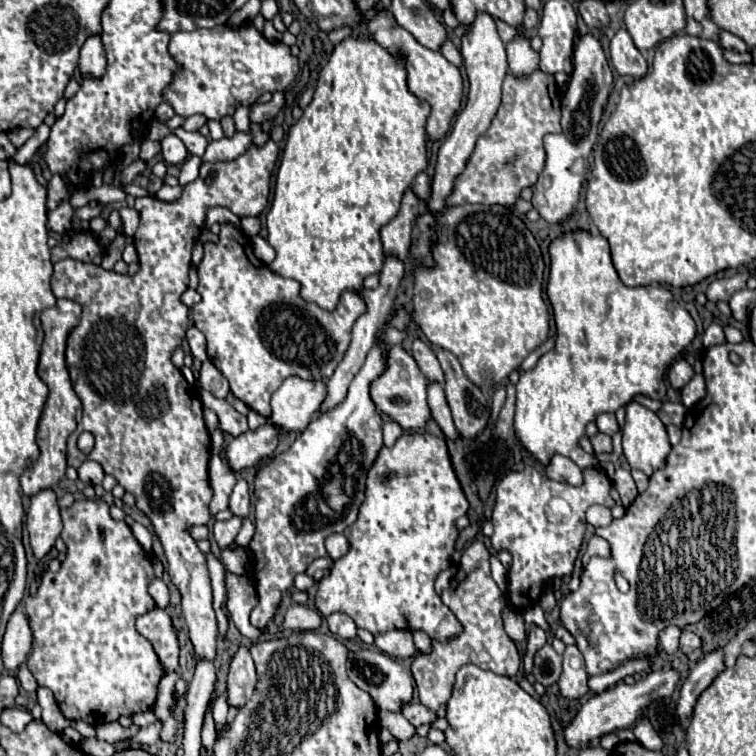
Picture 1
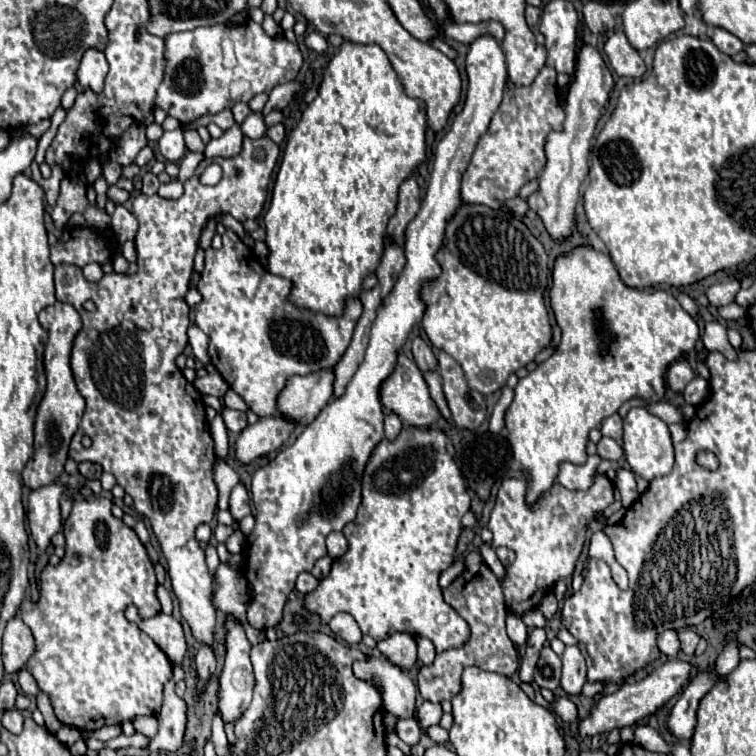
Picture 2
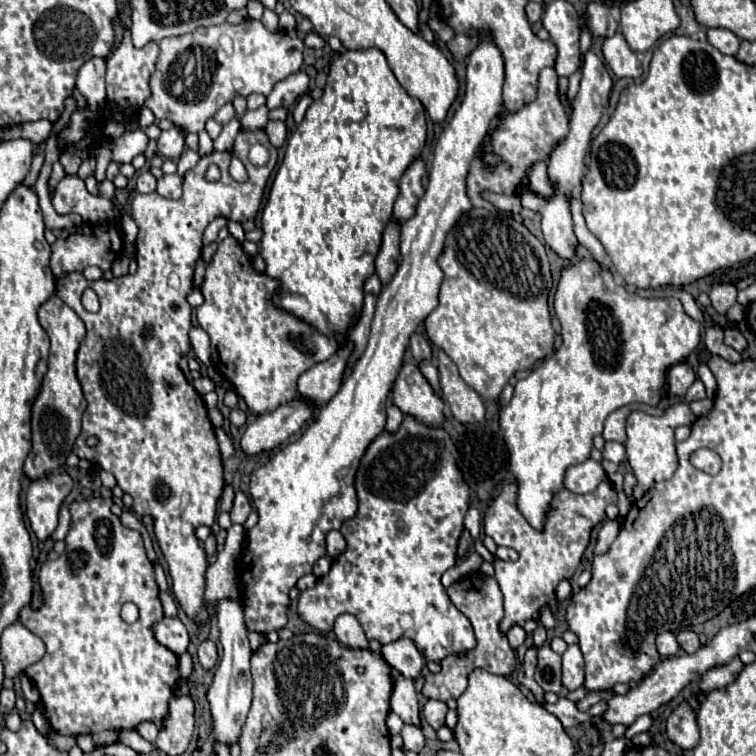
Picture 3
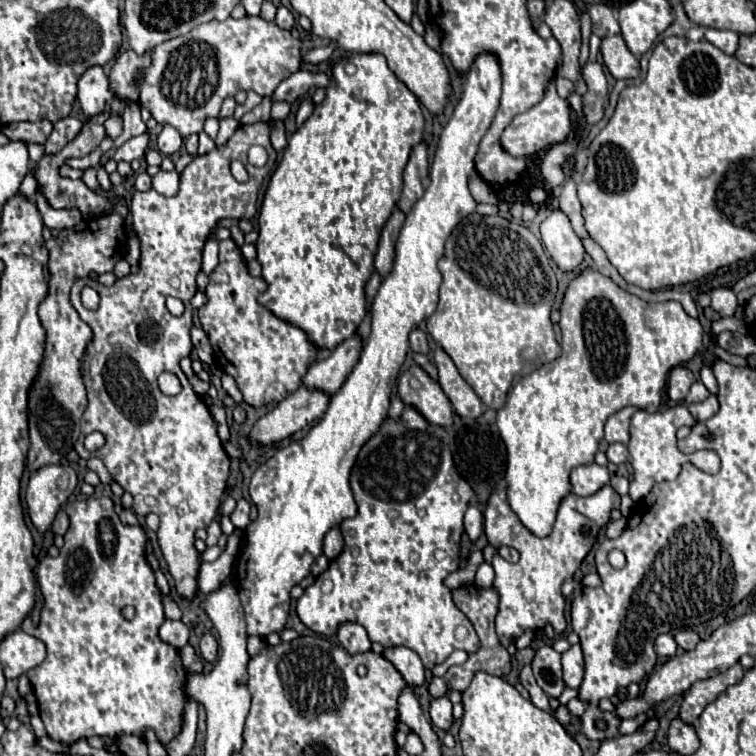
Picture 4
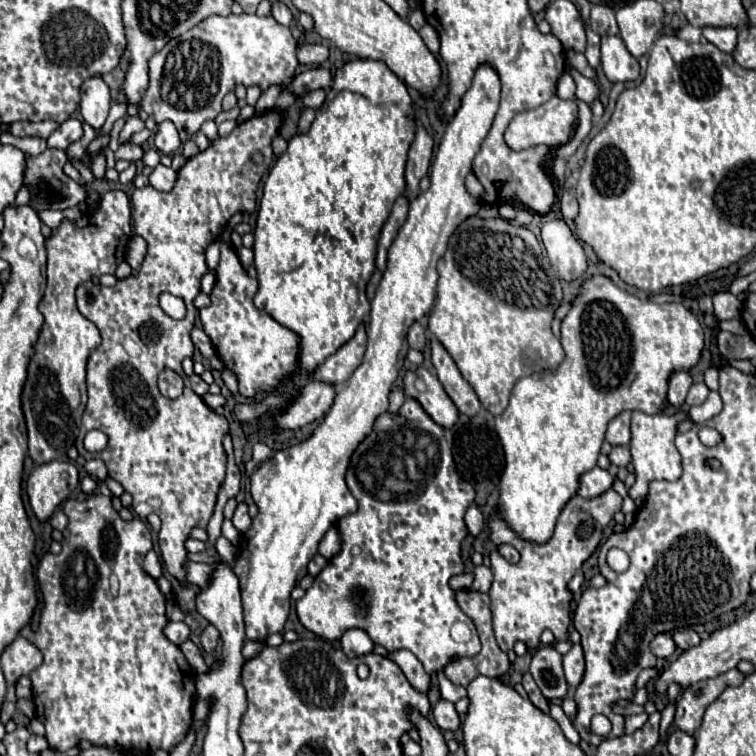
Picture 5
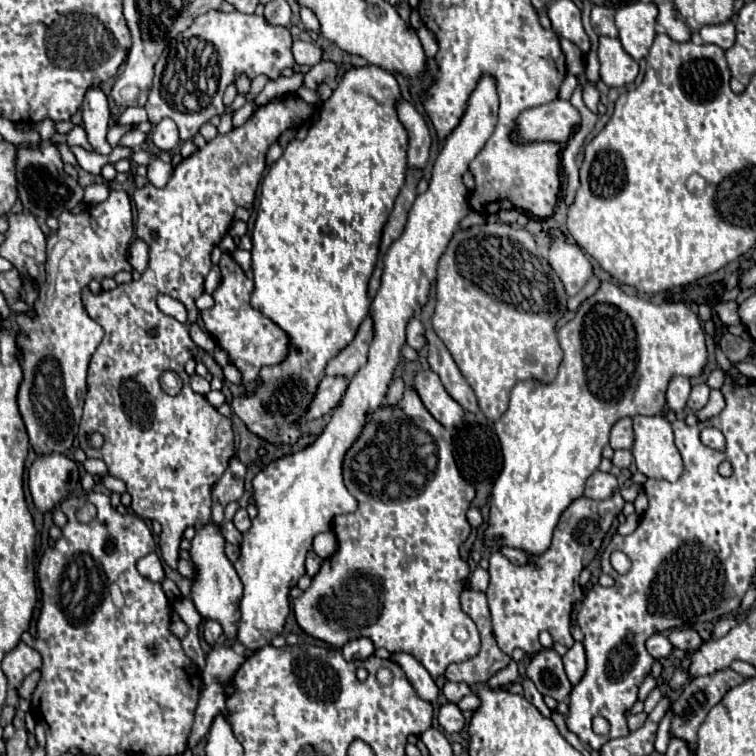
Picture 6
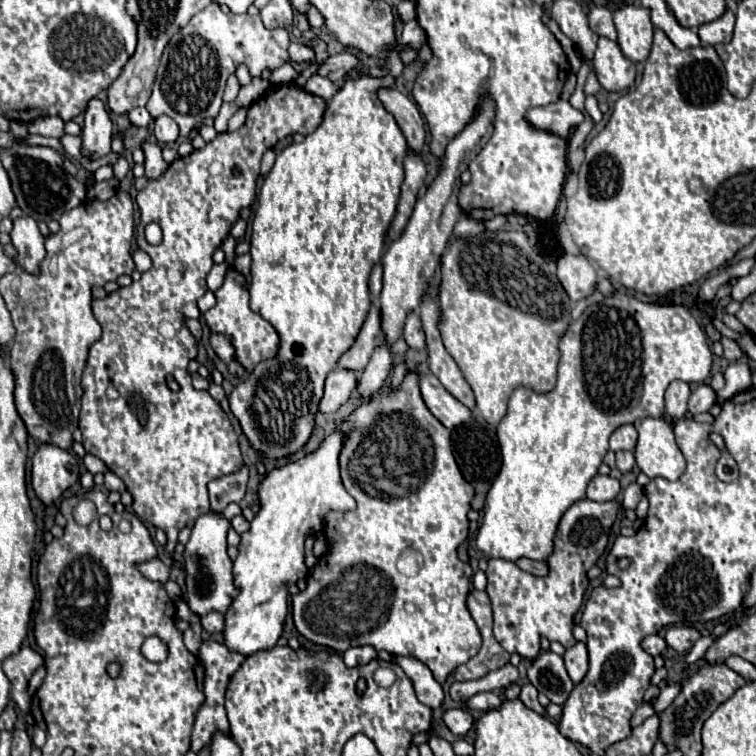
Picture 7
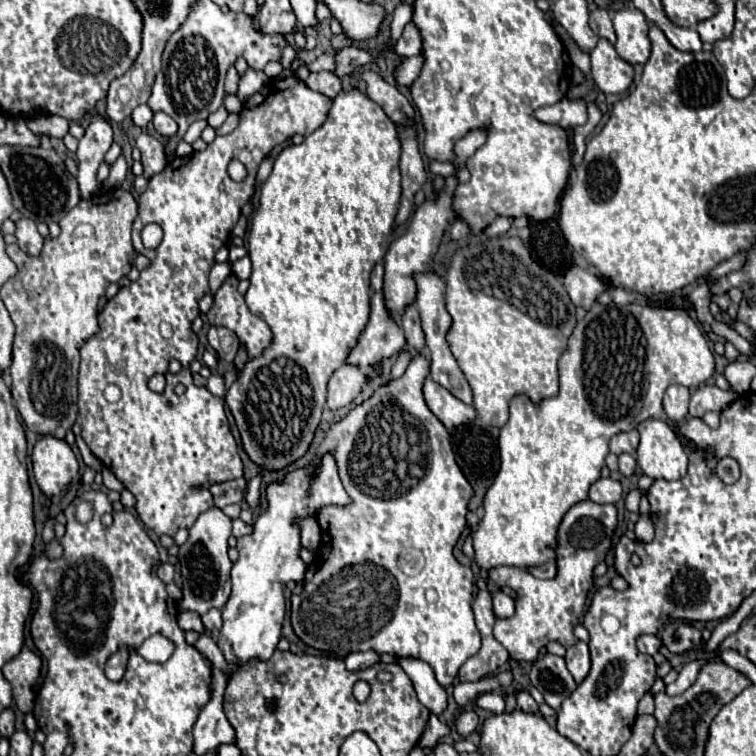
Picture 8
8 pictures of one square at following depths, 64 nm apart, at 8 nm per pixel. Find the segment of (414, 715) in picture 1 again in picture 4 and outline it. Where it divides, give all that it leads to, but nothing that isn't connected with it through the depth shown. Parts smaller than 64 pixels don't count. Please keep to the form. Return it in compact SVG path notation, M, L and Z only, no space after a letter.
M436 698L430 702L430 720L434 728L448 730L452 726L452 704L448 698Z

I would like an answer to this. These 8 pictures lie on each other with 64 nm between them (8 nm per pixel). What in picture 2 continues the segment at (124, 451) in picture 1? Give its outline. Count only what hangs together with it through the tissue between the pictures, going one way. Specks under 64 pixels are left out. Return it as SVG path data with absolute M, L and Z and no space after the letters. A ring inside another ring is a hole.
M244 138L242 152L236 158L204 158L196 168L196 174L184 182L184 194L178 200L164 200L158 194L146 196L138 194L132 212L140 222L138 234L134 239L137 251L138 272L136 274L104 274L98 282L88 282L82 274L82 268L74 264L58 264L54 266L54 284L56 284L56 300L72 304L82 316L82 328L74 338L72 346L72 374L76 380L78 392L86 398L86 410L80 422L78 432L70 442L68 456L74 462L96 462L104 468L104 472L114 474L116 482L134 498L134 508L146 516L152 524L152 530L162 546L162 552L168 562L168 574L172 580L172 590L178 596L182 618L190 624L192 636L198 644L214 642L216 630L216 610L212 604L212 578L206 568L204 550L194 538L194 530L198 524L210 524L216 512L218 492L212 478L214 466L214 442L210 436L210 426L204 414L204 402L198 392L188 392L190 384L174 364L176 356L182 354L188 338L186 330L190 326L190 308L184 302L184 294L188 292L190 274L192 274L192 258L198 248L198 240L202 228L214 214L230 212L236 220L244 222L248 218L256 218L268 196L270 174L276 166L280 148L270 140L250 140ZM256 150L264 150L264 160L254 156ZM210 164L220 164L224 174L216 186L200 184L200 174ZM86 300L96 304L94 312L82 308ZM82 436L92 438L90 448L82 448Z

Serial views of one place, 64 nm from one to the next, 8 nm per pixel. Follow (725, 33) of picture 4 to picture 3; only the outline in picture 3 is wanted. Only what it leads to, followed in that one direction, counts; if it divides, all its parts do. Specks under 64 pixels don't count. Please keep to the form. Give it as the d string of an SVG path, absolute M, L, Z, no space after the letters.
M708 28L708 42L716 46L722 54L736 56L740 48L740 38L724 28Z

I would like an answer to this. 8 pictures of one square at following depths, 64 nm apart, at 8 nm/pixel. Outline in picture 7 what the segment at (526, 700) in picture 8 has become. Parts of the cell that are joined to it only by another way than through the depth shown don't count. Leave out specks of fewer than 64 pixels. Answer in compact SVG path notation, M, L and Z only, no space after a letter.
M524 684L522 686L522 694L520 694L520 700L528 706L528 708L532 708L534 712L538 712L538 714L542 714L542 716L546 716L546 708L538 702L538 690L532 686L532 684Z

